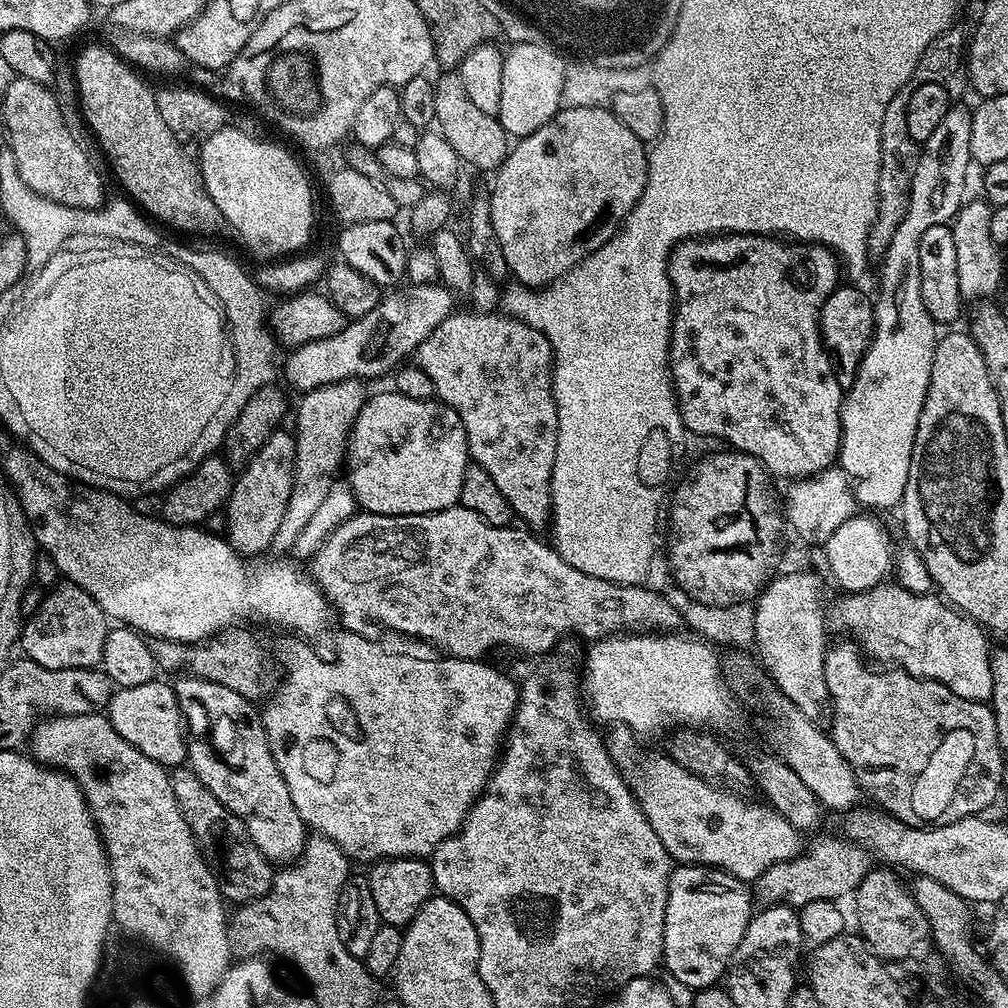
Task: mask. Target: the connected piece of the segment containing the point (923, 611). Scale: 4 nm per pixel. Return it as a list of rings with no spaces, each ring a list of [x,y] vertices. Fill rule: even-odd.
[[[885,582],[865,592],[840,594],[840,597],[830,604],[826,616],[831,627],[833,624],[838,631],[845,632],[848,635],[845,637],[851,638],[865,657],[873,656],[884,663],[881,665],[895,666],[911,676],[921,676],[923,680],[938,682],[967,700],[991,701],[994,680],[991,678],[993,653],[988,650],[989,637],[975,620],[969,620],[967,616],[957,612],[939,595],[918,594],[897,582]]]

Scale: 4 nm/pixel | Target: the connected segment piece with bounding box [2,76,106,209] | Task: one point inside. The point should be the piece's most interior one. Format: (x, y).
(50, 160)

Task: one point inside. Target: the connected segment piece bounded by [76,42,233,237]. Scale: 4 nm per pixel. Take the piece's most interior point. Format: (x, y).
(149, 160)

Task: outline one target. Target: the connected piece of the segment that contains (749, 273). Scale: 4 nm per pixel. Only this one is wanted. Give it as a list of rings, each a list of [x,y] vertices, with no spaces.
[[[730,232],[719,236],[707,238],[693,238],[683,240],[672,250],[672,257],[668,259],[668,273],[672,282],[672,294],[674,297],[674,311],[672,313],[672,341],[668,351],[668,361],[672,363],[672,384],[676,388],[676,403],[680,405],[680,416],[684,419],[685,429],[689,433],[697,432],[700,436],[717,436],[720,440],[725,440],[725,445],[731,446],[737,452],[744,452],[747,456],[753,456],[760,461],[773,477],[788,476],[787,478],[801,478],[822,473],[837,463],[840,454],[840,406],[842,403],[842,385],[836,376],[836,369],[832,363],[832,357],[828,355],[828,350],[824,346],[824,341],[820,339],[820,311],[826,302],[826,298],[841,283],[842,265],[836,255],[821,244],[805,244],[803,242],[789,242],[784,238],[773,238],[770,236],[751,236],[749,232]]]

